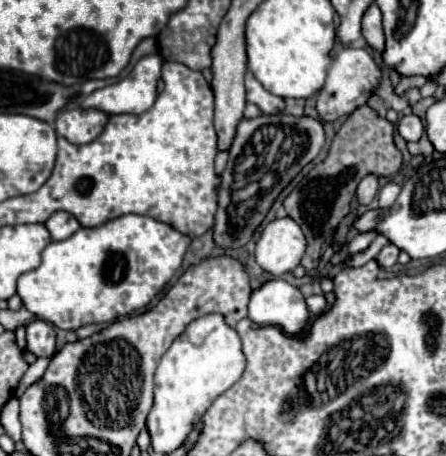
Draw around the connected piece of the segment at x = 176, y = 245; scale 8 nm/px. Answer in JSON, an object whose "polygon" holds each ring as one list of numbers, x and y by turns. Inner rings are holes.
{"polygon":[[124,215,94,229,80,227,68,239,52,241,42,251,40,267,18,277,18,295,30,313,60,329,78,329,86,323,112,323,146,307,162,291,182,265,188,245,190,239,186,235,146,215]]}

